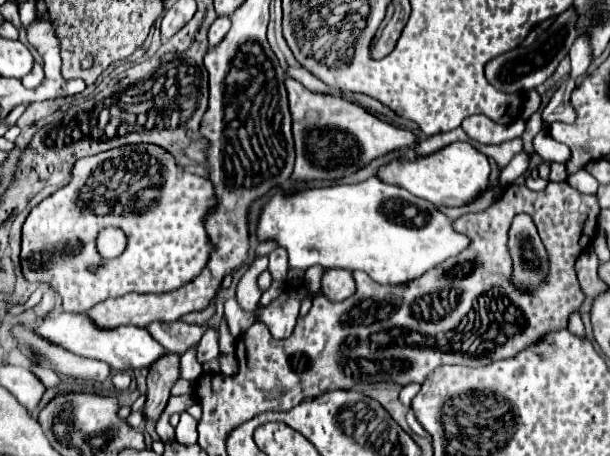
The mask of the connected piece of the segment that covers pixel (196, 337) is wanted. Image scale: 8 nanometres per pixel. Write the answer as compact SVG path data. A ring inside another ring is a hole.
M154 321L146 327L146 331L150 331L154 341L158 341L166 351L184 355L188 347L196 345L202 339L202 331L206 331L206 327L188 325L184 321L172 321L172 323Z

